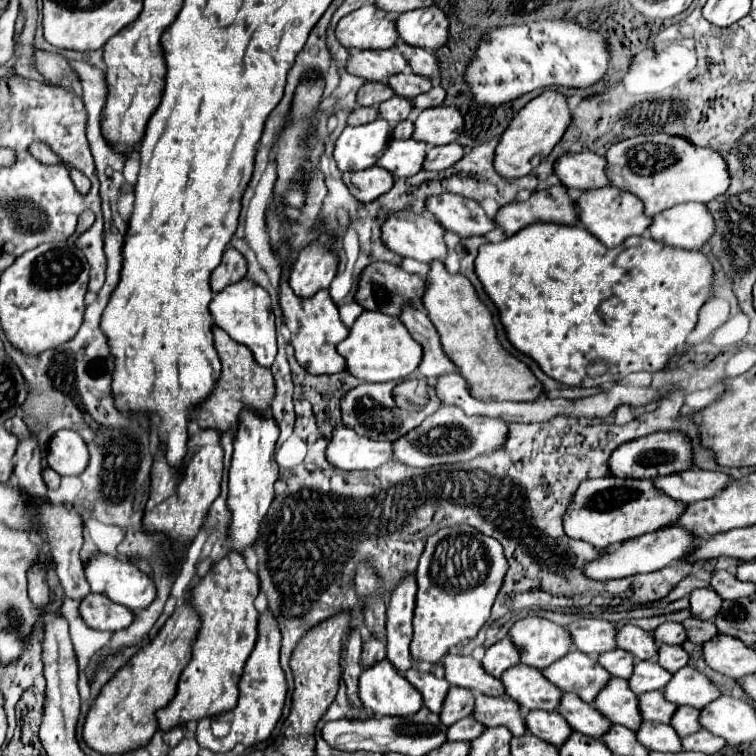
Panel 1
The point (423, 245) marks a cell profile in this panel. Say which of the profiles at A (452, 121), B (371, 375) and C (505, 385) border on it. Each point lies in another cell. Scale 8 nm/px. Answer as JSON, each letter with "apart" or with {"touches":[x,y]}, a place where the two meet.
{"A":"apart","B":"apart","C":{"touches":[437,259]}}

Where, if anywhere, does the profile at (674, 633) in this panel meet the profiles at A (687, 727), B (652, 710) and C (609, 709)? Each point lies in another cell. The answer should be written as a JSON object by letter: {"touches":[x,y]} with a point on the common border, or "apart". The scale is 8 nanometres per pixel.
{"A":"apart","B":"apart","C":"apart"}

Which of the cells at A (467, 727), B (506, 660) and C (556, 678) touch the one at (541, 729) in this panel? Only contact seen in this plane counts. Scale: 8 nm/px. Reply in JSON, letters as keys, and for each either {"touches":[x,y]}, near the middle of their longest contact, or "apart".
{"A":"apart","B":"apart","C":"apart"}

